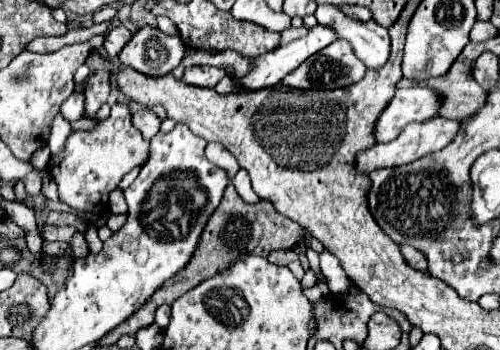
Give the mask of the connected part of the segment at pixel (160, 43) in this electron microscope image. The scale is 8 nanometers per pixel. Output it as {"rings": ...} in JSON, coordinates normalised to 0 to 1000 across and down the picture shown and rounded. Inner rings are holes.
{"rings":[[[284,77],[256,134],[240,146],[244,186],[296,220],[324,220],[344,209],[368,163],[372,129],[356,100],[336,100],[312,77]]]}

